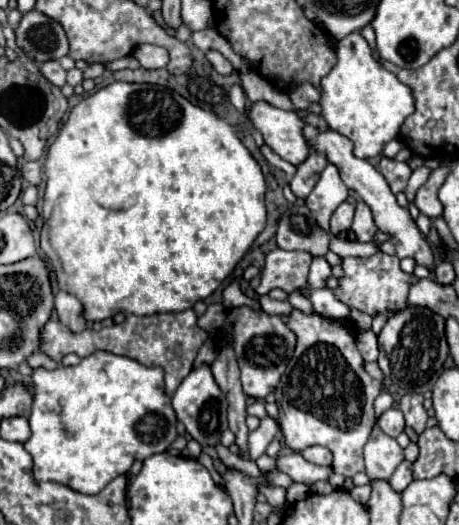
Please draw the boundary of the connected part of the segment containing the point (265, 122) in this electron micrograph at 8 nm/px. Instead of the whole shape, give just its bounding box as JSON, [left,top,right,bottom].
[248,102,310,166]

